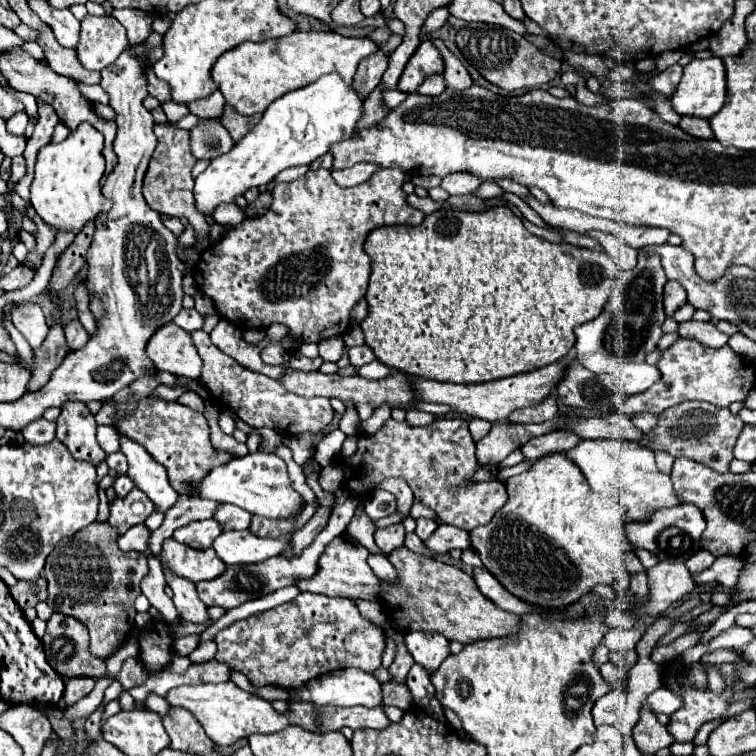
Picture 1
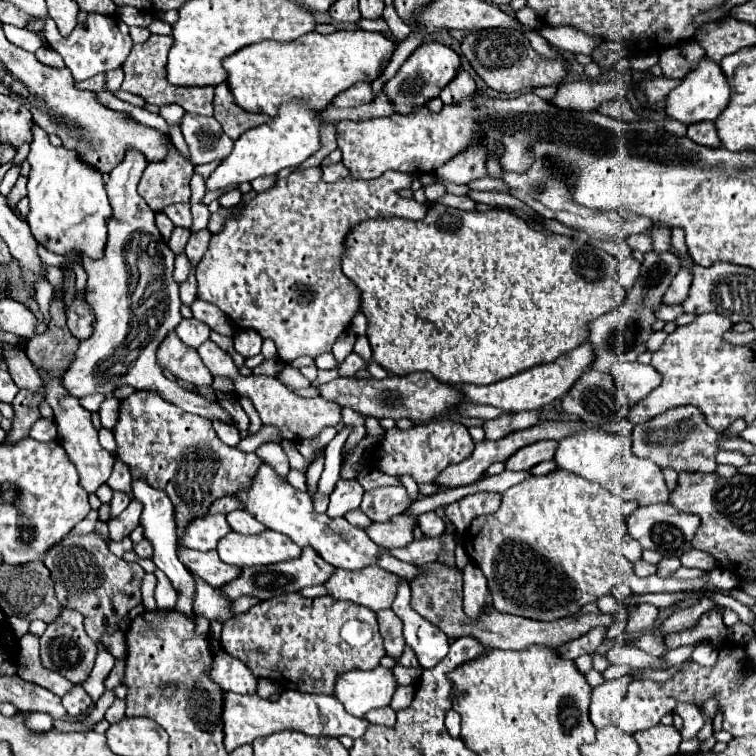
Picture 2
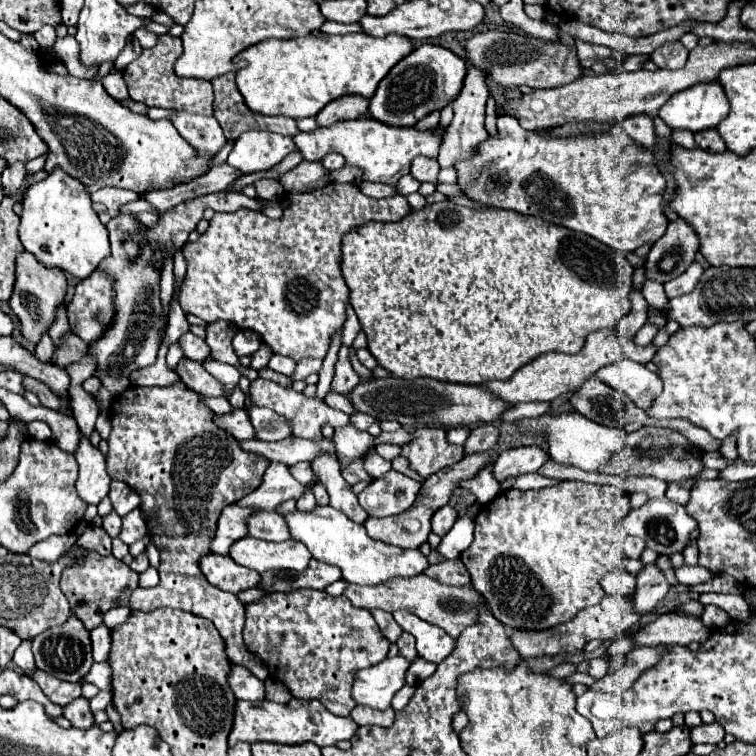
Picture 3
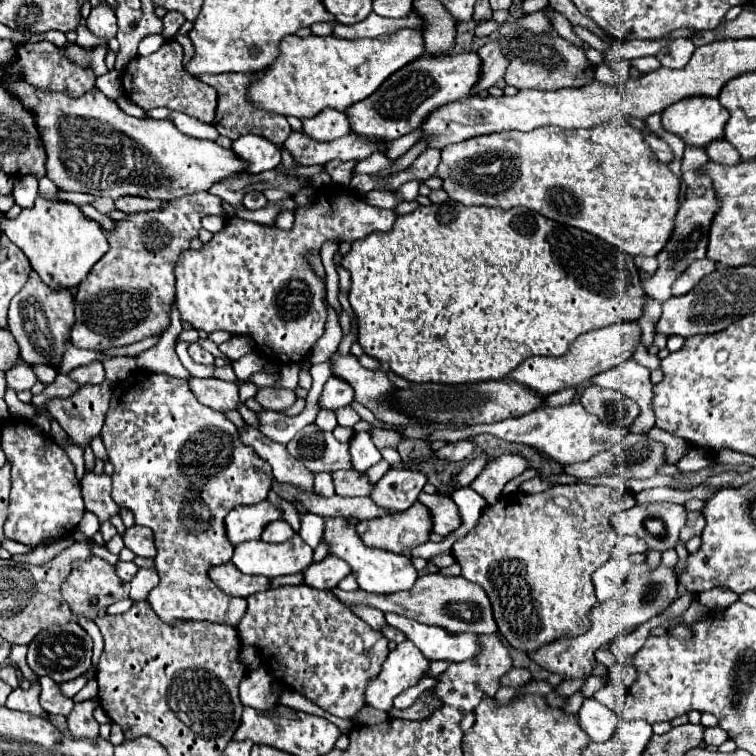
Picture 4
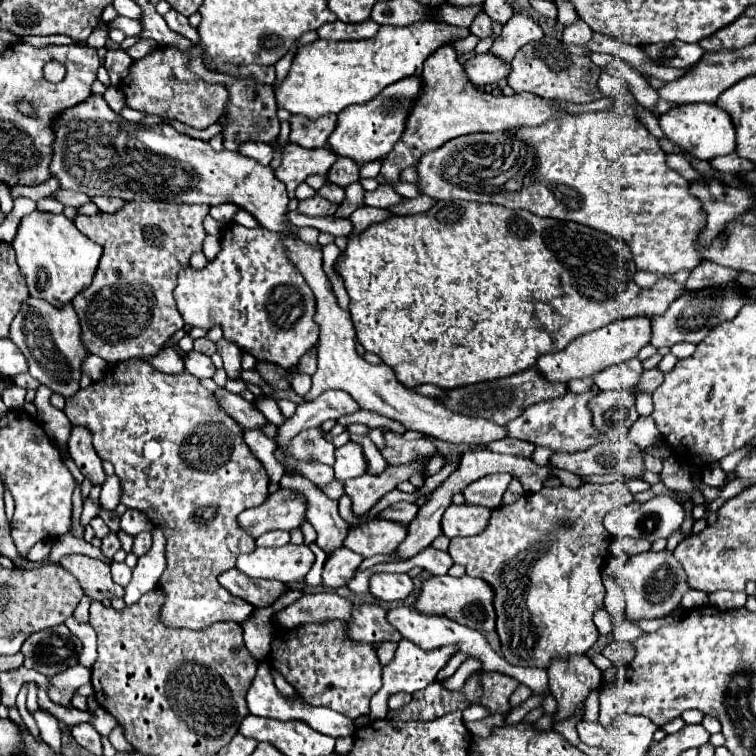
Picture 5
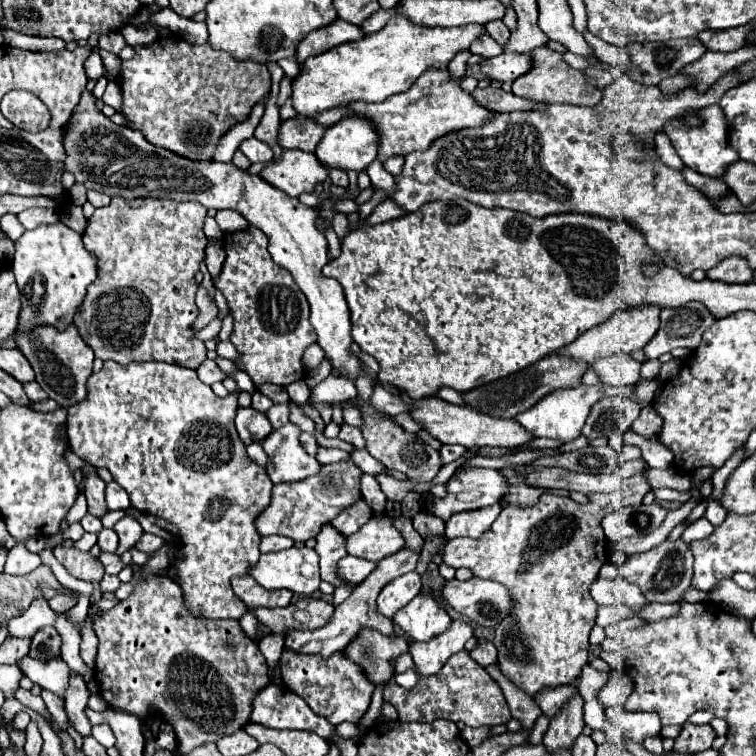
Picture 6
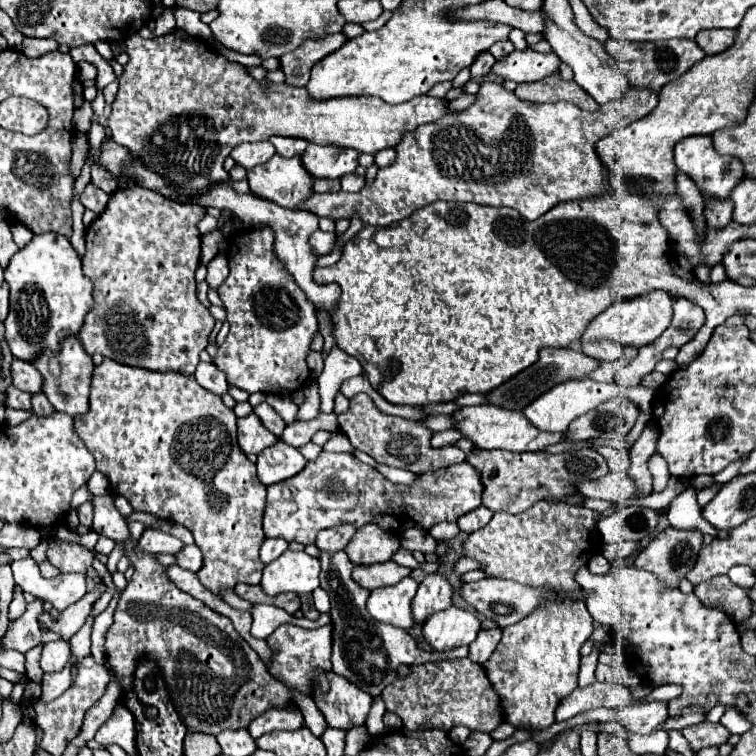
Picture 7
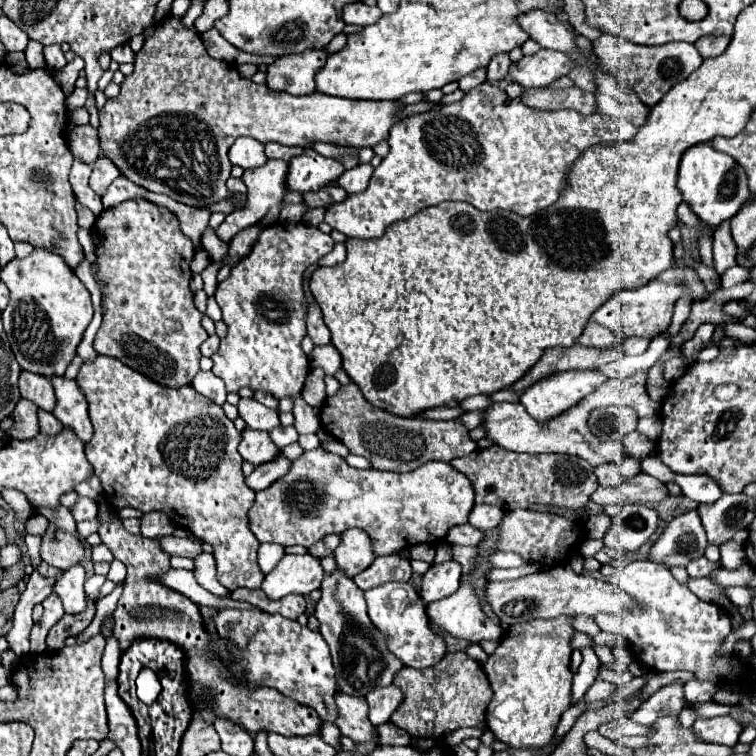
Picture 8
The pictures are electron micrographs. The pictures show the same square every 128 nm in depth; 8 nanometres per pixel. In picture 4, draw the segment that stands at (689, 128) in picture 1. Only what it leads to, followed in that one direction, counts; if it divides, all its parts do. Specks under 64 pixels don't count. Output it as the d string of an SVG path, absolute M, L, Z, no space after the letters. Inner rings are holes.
M714 140L704 150L706 150L708 158L714 160L714 162L718 162L718 164L734 164L734 162L740 162L738 152L726 140Z

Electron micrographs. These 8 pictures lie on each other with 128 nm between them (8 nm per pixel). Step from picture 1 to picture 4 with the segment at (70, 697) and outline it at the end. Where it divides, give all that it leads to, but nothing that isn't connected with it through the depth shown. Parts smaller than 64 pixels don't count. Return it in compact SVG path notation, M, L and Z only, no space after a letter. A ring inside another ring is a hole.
M92 700L74 704L72 712L66 716L70 734L74 738L84 738L84 736L92 736L94 738L98 734L98 722L92 716L94 708L96 708L96 704Z

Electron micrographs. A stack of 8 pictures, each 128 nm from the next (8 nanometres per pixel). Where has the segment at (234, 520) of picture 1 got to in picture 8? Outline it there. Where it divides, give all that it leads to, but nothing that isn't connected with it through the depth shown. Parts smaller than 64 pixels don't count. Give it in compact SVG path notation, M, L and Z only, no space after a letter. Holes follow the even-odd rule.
M272 542L260 544L260 548L258 548L258 564L260 564L260 570L264 574L268 574L278 564L278 560L282 556L284 556L284 548L282 546L272 544Z

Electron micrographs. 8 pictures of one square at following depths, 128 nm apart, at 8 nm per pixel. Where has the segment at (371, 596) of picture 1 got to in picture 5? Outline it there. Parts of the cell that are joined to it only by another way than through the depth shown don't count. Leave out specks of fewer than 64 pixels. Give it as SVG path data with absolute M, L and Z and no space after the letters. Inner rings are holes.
M430 576L428 580L424 580L420 594L416 596L412 608L420 614L426 616L444 616L450 618L458 624L470 626L470 628L478 628L482 632L490 632L494 630L494 622L496 622L496 614L494 614L494 592L492 588L472 576L462 576L462 578L452 578L452 576ZM289 590L275 603L268 607L260 608L248 620L242 622L246 648L248 648L248 652L258 662L266 660L268 658L268 652L270 652L270 638L272 638L272 634L270 634L270 621L273 614L292 604L302 596L303 593L299 590Z

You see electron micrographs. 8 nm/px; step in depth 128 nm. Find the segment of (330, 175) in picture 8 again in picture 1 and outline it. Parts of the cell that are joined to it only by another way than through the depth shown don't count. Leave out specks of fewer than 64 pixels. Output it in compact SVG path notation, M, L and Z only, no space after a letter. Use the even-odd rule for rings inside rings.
M424 38L420 42L420 46L416 48L414 56L408 60L404 72L402 72L402 78L398 82L398 90L402 92L416 92L416 88L420 86L420 82L434 74L434 72L442 72L444 70L444 64L440 60L440 54L438 50L432 46L432 42L428 38Z

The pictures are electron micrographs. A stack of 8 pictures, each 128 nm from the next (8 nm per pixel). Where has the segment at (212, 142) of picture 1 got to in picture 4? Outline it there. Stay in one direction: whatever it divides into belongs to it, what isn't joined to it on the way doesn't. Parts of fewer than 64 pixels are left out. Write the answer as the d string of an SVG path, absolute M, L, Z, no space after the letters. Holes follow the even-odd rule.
M154 108L154 110L148 110L148 116L150 116L150 118L168 118L168 120L174 122L174 126L176 126L182 134L192 136L192 138L216 140L216 138L220 136L218 130L214 130L212 124L200 122L198 118L186 116L184 112L176 112L176 110L168 110L168 108Z

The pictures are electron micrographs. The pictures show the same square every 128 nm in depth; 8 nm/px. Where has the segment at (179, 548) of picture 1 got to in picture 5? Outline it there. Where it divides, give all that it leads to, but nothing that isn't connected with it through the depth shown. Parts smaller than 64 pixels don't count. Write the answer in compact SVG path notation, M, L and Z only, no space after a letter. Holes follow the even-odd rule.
M230 568L224 574L220 574L218 582L222 582L222 586L232 596L238 596L238 598L242 598L246 602L252 602L252 606L256 606L256 608L270 606L272 602L278 600L280 594L284 594L288 590L288 586L278 582L278 580L250 578L250 576L242 574L236 568Z

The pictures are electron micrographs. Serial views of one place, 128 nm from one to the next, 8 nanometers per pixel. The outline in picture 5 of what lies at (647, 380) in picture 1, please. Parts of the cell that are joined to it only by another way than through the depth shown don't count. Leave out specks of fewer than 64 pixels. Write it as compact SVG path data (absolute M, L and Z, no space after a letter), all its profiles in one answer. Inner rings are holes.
M632 358L630 362L622 362L618 366L610 366L594 376L594 384L600 390L626 390L626 392L636 392L638 382L642 376L644 368L638 358ZM640 416L632 426L630 426L630 436L628 436L634 444L642 446L642 448L650 448L654 446L654 442L660 438L660 432L656 428L656 422L650 416Z

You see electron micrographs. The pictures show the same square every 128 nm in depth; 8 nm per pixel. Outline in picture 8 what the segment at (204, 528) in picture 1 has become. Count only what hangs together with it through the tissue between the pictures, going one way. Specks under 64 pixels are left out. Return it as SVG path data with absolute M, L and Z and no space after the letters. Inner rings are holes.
M316 448L304 452L298 460L294 460L294 466L290 468L290 474L286 474L286 478L280 478L278 482L274 482L274 486L268 486L266 490L260 490L256 494L256 502L250 508L250 526L260 542L276 542L282 546L300 544L304 548L310 548L326 534L342 534L348 528L362 528L374 540L374 552L378 556L384 556L420 542L438 544L440 540L444 540L450 526L468 522L472 506L474 488L468 478L452 464L428 462L426 466L420 466L418 470L406 474L358 470L352 468L342 456Z

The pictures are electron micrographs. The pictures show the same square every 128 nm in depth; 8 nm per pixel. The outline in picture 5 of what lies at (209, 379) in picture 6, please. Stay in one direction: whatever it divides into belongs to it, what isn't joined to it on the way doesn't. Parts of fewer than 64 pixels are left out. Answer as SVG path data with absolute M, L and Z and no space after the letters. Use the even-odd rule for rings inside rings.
M188 352L186 358L184 358L184 366L190 374L194 374L196 378L212 378L214 376L214 364L210 360L210 356L202 354L202 352Z

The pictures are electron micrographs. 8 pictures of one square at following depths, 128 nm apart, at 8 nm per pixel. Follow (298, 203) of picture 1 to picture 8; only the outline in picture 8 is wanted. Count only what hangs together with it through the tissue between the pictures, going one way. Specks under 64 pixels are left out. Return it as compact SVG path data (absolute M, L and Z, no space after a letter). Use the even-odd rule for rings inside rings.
M302 222L266 226L252 250L232 266L230 276L218 284L214 294L222 308L228 334L210 356L214 360L212 372L224 380L228 392L238 392L248 386L254 392L268 392L278 400L290 396L294 400L293 425L300 434L318 432L320 428L318 414L300 396L310 370L310 360L300 348L306 336L308 316L302 276L304 270L326 256L332 246L332 236L320 232L316 226Z

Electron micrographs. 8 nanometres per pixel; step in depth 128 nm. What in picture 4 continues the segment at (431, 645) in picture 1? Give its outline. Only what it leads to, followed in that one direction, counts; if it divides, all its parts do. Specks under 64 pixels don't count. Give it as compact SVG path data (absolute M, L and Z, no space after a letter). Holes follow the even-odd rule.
M386 614L386 622L402 630L428 660L460 662L472 658L478 652L476 634L450 634L438 626L426 626L398 614Z

